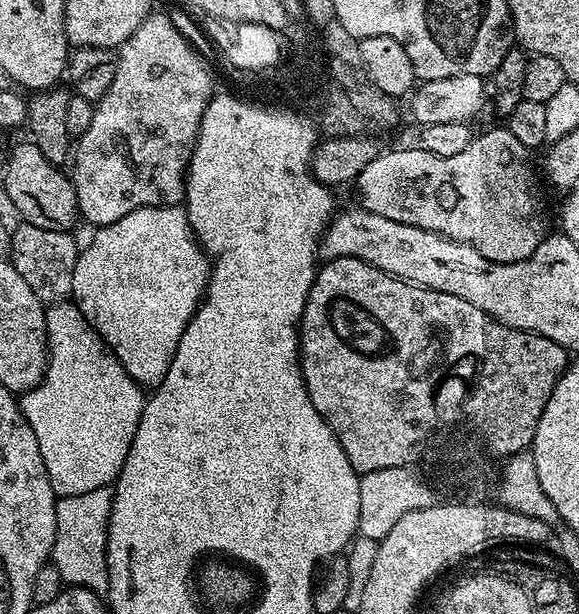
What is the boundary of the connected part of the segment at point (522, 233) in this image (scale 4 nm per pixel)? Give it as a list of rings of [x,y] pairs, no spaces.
[[[503,126],[484,136],[476,135],[461,154],[452,154],[450,158],[429,154],[418,146],[399,148],[396,152],[384,151],[359,175],[358,203],[368,212],[381,214],[381,218],[439,232],[445,238],[473,246],[477,254],[493,262],[512,264],[529,258],[545,235],[543,216],[531,189],[531,160],[527,156],[530,156],[529,150]]]

